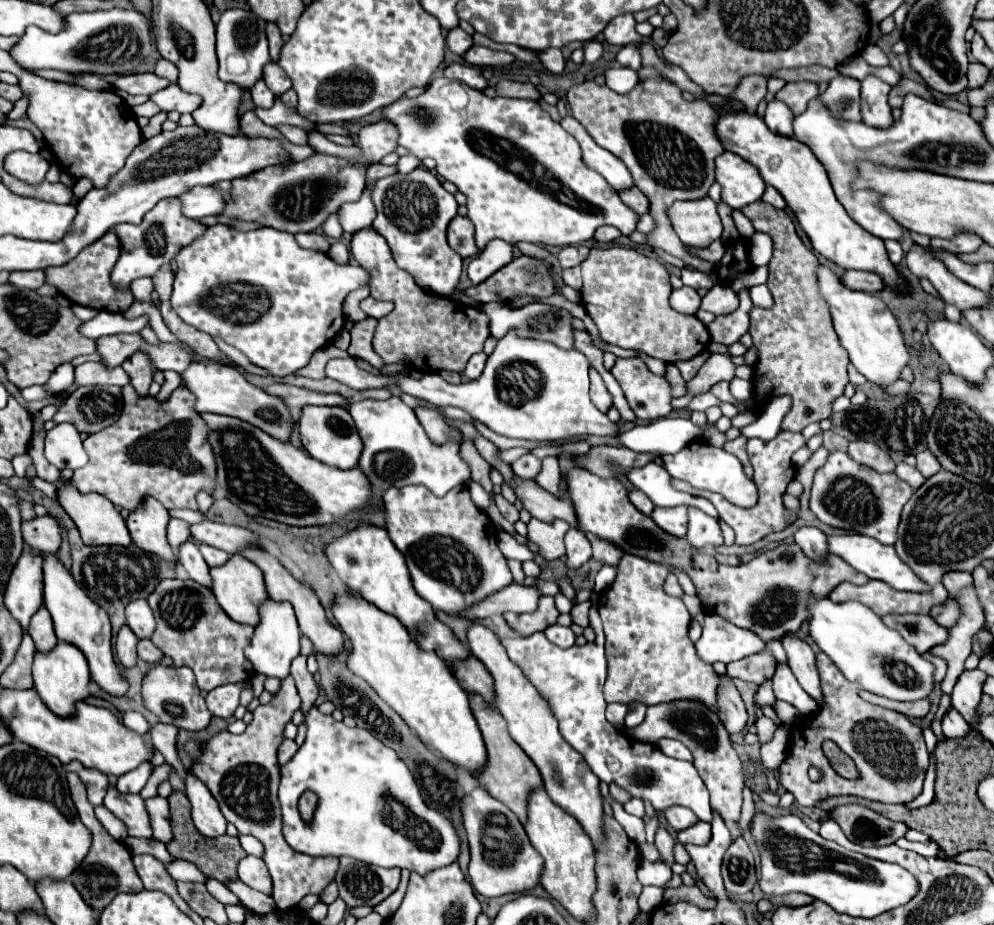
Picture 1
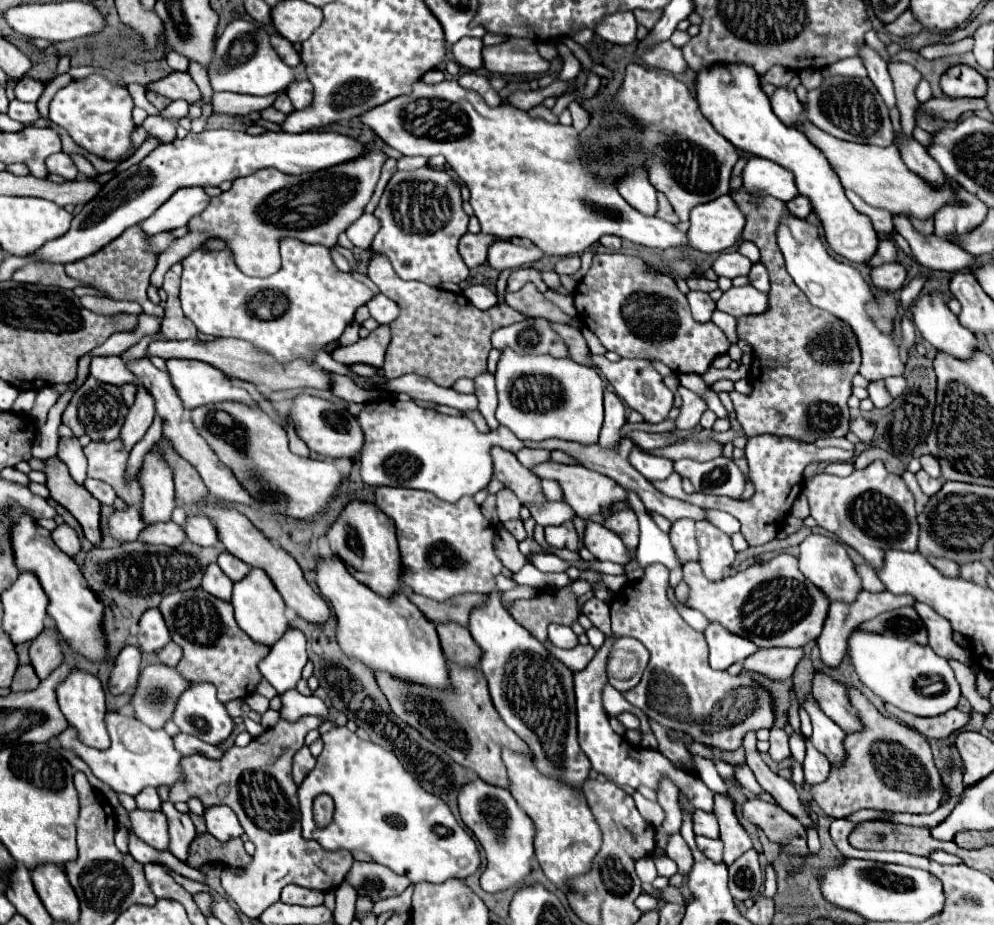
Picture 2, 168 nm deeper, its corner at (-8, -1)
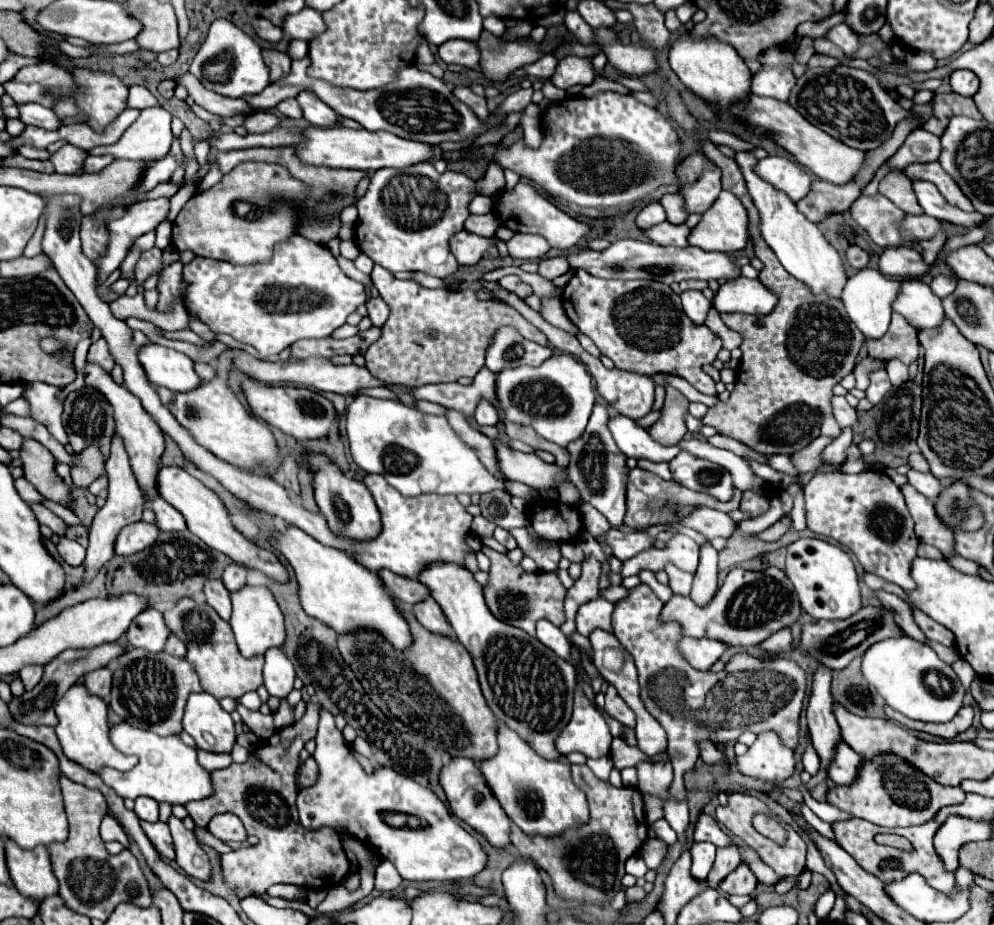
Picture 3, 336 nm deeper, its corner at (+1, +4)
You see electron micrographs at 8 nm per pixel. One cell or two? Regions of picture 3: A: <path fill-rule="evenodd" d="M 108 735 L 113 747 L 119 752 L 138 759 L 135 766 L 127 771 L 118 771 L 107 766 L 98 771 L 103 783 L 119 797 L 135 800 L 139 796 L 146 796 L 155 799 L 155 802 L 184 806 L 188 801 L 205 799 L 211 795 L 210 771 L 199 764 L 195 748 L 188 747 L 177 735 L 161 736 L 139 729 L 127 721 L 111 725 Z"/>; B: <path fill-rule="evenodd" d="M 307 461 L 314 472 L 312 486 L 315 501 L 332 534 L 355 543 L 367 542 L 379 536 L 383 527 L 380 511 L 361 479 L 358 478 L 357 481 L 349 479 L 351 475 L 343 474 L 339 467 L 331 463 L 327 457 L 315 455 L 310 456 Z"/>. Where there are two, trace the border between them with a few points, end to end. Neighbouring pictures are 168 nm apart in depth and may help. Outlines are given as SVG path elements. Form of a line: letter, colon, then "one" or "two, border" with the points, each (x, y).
A: one
B: one

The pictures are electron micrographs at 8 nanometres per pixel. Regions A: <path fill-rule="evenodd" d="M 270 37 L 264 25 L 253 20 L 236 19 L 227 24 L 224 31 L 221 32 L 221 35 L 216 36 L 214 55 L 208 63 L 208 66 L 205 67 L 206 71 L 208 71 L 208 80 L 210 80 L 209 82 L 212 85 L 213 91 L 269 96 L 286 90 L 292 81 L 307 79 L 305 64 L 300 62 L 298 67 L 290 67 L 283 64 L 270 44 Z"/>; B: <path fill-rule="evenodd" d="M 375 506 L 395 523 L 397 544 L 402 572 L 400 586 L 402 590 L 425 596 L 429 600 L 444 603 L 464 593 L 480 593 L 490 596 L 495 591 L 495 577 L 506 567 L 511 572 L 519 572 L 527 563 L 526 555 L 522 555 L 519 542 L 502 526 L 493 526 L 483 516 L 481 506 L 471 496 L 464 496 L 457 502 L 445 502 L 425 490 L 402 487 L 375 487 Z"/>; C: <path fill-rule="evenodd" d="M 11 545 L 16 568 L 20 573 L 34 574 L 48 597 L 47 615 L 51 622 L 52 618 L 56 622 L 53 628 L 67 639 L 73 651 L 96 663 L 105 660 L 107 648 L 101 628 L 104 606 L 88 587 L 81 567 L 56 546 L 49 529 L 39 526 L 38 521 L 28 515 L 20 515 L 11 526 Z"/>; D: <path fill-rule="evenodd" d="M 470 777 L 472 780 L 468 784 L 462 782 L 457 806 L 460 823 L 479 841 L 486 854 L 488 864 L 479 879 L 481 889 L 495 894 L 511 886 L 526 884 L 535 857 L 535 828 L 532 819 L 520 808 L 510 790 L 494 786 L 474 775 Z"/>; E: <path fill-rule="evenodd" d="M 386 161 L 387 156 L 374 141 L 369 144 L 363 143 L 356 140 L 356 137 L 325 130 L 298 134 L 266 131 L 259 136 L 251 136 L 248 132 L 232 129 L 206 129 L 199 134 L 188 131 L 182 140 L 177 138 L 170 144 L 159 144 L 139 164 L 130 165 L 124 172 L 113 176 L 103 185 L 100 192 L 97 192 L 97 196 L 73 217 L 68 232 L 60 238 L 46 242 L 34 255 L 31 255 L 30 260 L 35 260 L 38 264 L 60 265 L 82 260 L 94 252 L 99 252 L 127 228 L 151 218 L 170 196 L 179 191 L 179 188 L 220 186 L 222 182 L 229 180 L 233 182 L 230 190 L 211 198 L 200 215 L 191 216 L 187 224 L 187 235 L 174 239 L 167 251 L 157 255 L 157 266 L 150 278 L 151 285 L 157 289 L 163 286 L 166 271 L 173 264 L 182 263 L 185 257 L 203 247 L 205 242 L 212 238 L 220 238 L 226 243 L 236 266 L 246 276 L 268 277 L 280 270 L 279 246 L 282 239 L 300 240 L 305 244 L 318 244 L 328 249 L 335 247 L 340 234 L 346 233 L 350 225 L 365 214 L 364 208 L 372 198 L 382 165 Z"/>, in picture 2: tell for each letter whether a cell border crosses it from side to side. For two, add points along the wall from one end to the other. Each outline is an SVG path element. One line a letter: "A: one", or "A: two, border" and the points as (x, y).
A: one
B: two, border (496, 527), (492, 545), (495, 556), (504, 566)
C: one
D: one
E: two, border (368, 144), (364, 155), (317, 171), (288, 174), (266, 167), (232, 181)

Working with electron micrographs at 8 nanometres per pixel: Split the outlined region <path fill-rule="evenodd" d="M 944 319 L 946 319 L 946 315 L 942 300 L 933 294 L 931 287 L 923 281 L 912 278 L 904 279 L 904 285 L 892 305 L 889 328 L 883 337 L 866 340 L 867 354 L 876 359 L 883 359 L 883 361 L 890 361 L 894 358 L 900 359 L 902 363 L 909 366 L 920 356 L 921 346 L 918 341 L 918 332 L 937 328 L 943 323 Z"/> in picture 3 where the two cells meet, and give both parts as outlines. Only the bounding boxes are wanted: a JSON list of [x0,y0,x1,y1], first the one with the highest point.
[[892,278,946,332],[866,312,920,366]]

